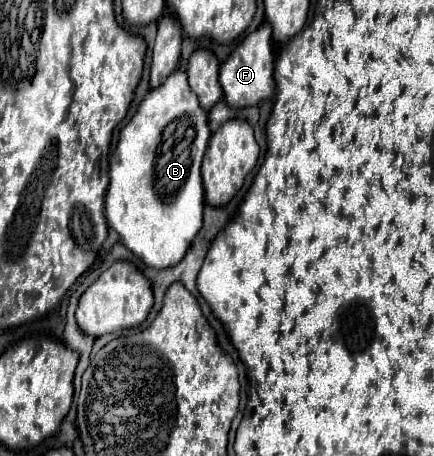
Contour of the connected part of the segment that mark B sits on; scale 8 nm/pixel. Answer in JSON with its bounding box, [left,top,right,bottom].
[105,69,211,269]

